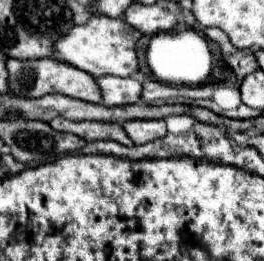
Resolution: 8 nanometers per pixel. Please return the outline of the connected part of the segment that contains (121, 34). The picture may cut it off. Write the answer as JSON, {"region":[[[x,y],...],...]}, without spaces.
{"region":[[[91,16],[87,24],[73,26],[57,44],[53,44],[53,58],[61,60],[73,68],[81,68],[83,72],[99,78],[99,76],[131,76],[137,72],[137,40],[141,32],[129,28],[121,18],[107,18],[107,16]]]}

